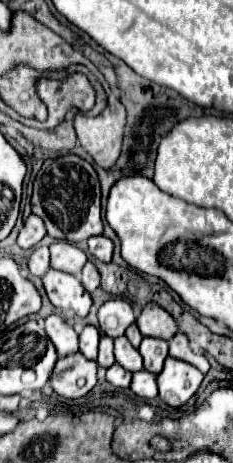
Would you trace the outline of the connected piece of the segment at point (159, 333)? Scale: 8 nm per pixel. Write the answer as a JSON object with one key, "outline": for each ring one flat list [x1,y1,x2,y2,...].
{"outline":[[147,304,137,320,137,326,143,336,161,338,169,342,177,334,177,322,169,312,165,312,159,304]]}

